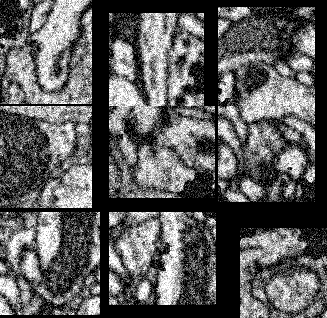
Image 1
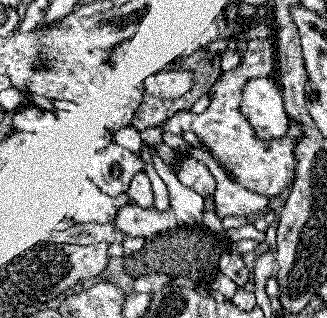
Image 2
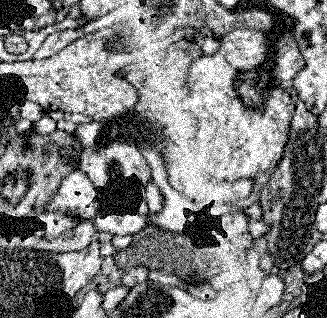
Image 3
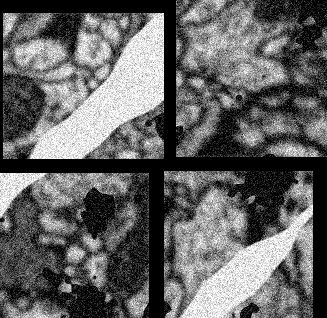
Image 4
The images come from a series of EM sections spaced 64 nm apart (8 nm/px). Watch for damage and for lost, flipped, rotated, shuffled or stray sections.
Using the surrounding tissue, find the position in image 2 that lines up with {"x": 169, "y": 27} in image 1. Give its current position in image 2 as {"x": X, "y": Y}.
{"x": 299, "y": 15}

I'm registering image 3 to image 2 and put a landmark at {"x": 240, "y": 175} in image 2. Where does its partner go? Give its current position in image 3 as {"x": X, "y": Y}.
{"x": 219, "y": 161}

